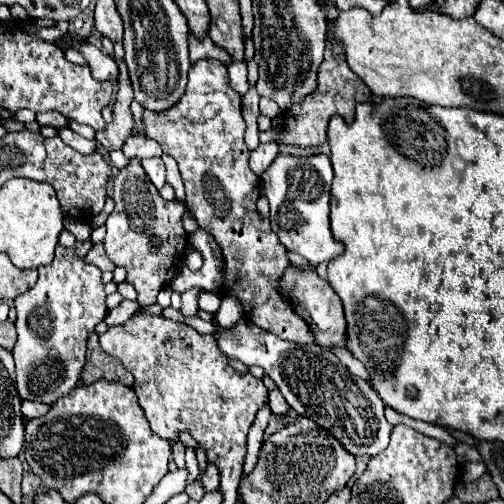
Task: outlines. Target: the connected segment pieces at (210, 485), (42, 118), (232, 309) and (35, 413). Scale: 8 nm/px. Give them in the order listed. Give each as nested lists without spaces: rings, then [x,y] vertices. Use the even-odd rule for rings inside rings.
[[[212,465],[212,469],[206,469],[206,475],[204,475],[204,487],[206,491],[212,491],[212,489],[218,489],[218,483],[220,481],[220,471],[216,465]]]
[[[58,111],[38,113],[38,115],[36,115],[36,121],[38,121],[38,125],[48,125],[48,127],[54,127],[54,129],[68,127],[68,119],[66,119],[62,113],[58,113]]]
[[[236,295],[222,297],[222,305],[220,305],[218,313],[216,313],[216,319],[218,319],[220,327],[228,329],[228,327],[232,327],[242,317],[244,317],[244,309],[242,309],[240,299],[236,299]]]
[[[24,401],[22,403],[22,413],[28,419],[36,419],[36,417],[44,415],[46,411],[50,411],[50,405],[46,405],[46,403],[34,403],[34,401]]]

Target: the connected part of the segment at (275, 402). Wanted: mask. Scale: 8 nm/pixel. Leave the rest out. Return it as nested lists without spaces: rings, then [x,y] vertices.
[[[274,389],[274,391],[268,393],[268,405],[270,405],[270,409],[272,409],[274,415],[284,415],[290,409],[290,405],[286,403],[286,399],[282,397],[282,393],[278,389]]]

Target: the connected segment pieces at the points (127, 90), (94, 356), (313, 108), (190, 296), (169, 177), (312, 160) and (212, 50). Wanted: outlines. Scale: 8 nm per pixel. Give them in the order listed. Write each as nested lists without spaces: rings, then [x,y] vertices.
[[[114,57],[120,73],[118,73],[118,95],[116,95],[116,103],[114,103],[114,119],[112,123],[106,125],[104,131],[96,131],[96,141],[100,143],[100,147],[110,153],[110,151],[118,151],[122,149],[124,141],[132,135],[132,113],[130,113],[130,103],[134,101],[134,91],[132,91],[132,83],[129,77],[128,67],[122,59]]]
[[[92,333],[88,337],[88,355],[86,355],[86,365],[80,373],[80,383],[82,385],[92,385],[98,379],[106,379],[106,381],[118,381],[124,387],[134,387],[134,377],[128,369],[124,369],[124,365],[120,365],[120,361],[116,361],[116,357],[108,355],[100,343],[98,343],[98,335]]]
[[[326,45],[324,61],[320,65],[320,79],[318,89],[312,97],[306,97],[300,105],[288,111],[286,115],[286,143],[298,145],[298,147],[316,147],[326,141],[326,125],[332,115],[344,115],[346,121],[354,119],[354,107],[356,103],[364,103],[368,99],[374,99],[376,103],[380,97],[372,95],[364,81],[352,73],[352,69],[346,65],[344,57],[334,57],[330,51],[330,45]]]
[[[190,289],[190,291],[184,291],[182,293],[182,307],[180,307],[180,313],[184,317],[192,317],[196,315],[198,311],[198,305],[196,305],[196,295],[200,293],[200,289]]]
[[[162,155],[162,161],[164,161],[164,165],[166,165],[166,181],[174,187],[176,199],[185,202],[185,189],[184,185],[182,185],[182,179],[180,179],[180,171],[178,171],[176,161],[174,161],[170,155]]]
[[[322,153],[308,157],[278,155],[260,177],[262,195],[270,201],[270,223],[274,233],[288,251],[296,251],[312,265],[330,261],[344,249],[344,245],[336,241],[330,231],[330,183],[332,165]]]
[[[190,33],[188,43],[190,43],[190,63],[196,63],[200,59],[216,59],[226,67],[232,63],[232,57],[228,55],[228,51],[218,47],[208,35],[204,39],[198,39],[194,33]]]

